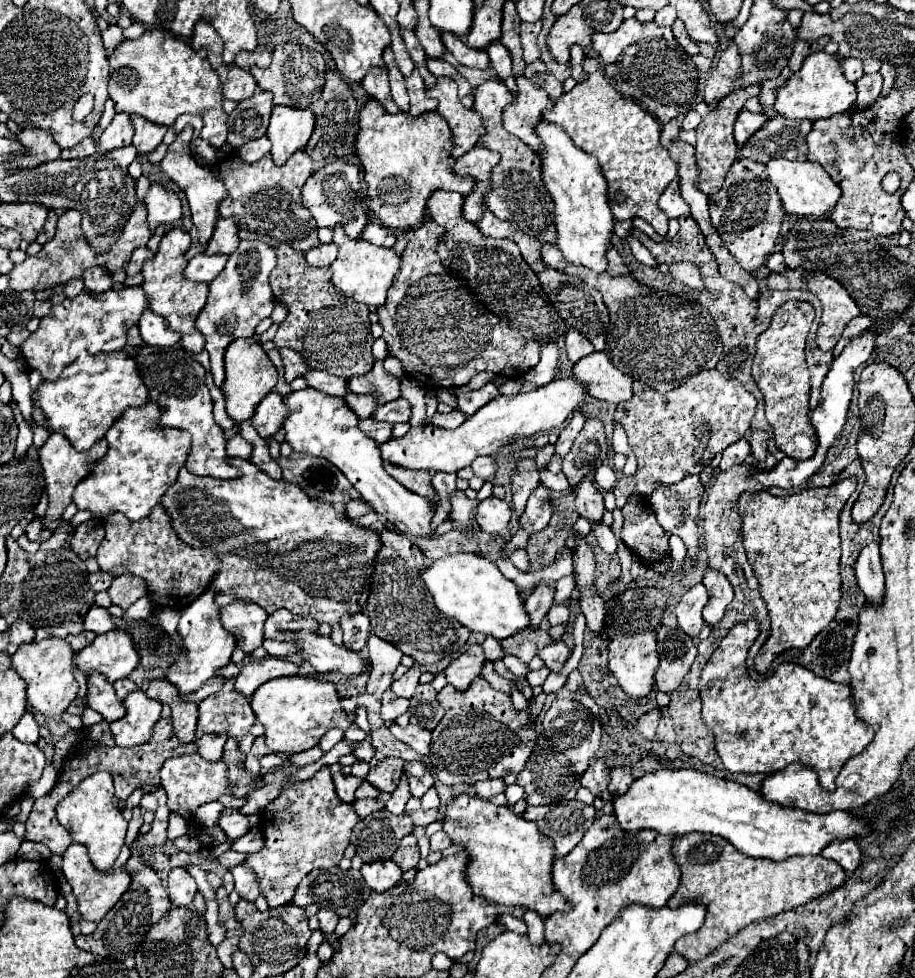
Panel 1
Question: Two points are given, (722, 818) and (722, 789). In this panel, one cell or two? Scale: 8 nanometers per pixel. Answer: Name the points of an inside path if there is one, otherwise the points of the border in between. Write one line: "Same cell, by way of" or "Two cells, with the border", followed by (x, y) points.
Same cell, by way of (722, 804)

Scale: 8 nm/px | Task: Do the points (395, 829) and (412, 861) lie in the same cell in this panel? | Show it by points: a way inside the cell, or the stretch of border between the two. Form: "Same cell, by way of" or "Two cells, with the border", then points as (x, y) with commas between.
Two cells, with the border (391, 859), (394, 856), (394, 853), (398, 850), (401, 840), (406, 835), (411, 834)

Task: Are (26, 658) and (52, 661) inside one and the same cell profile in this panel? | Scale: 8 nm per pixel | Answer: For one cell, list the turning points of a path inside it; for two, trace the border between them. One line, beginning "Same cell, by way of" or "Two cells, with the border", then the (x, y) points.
Same cell, by way of (38, 661)

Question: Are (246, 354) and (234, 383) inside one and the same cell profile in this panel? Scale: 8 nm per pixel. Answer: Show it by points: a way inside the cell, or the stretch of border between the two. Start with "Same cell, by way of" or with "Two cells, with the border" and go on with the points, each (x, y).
Same cell, by way of (235, 368)

